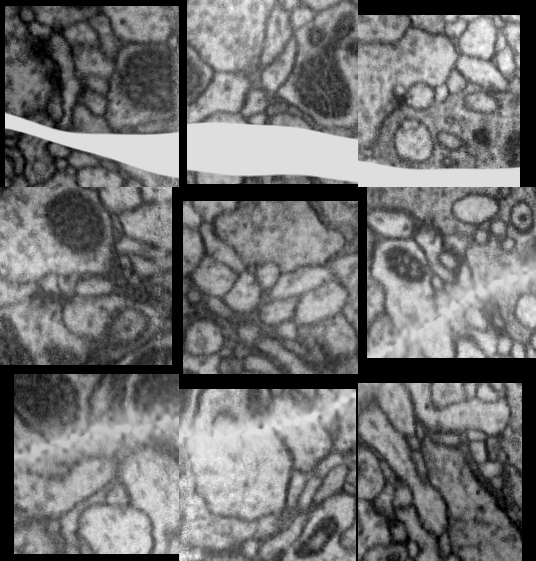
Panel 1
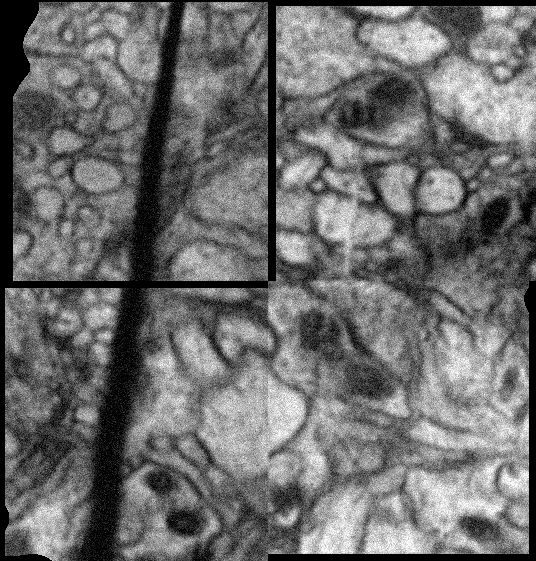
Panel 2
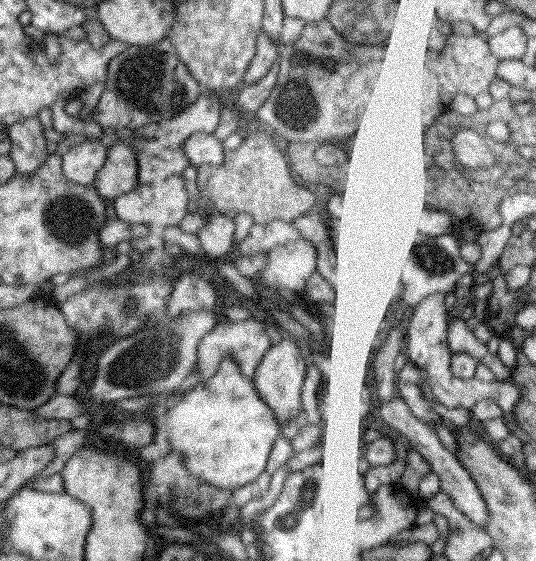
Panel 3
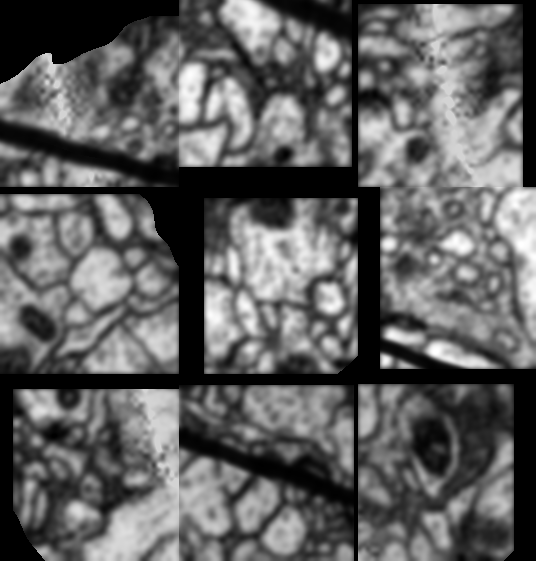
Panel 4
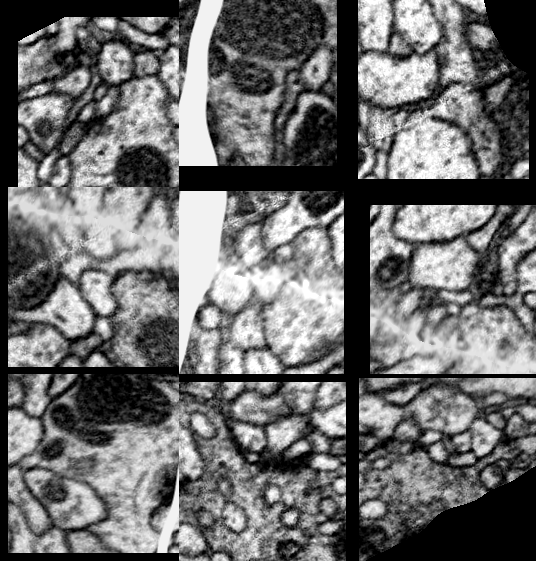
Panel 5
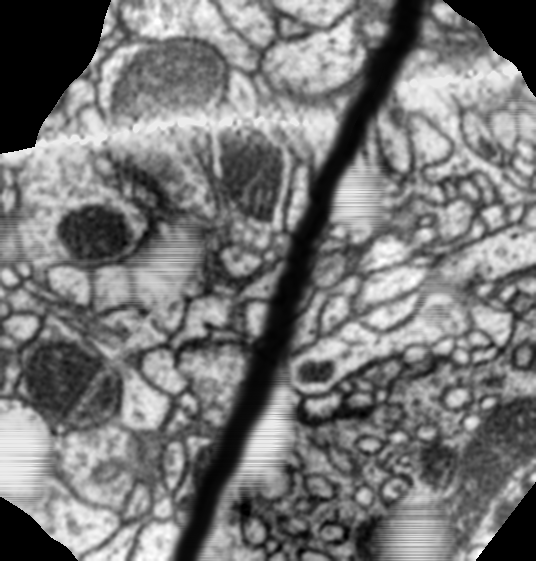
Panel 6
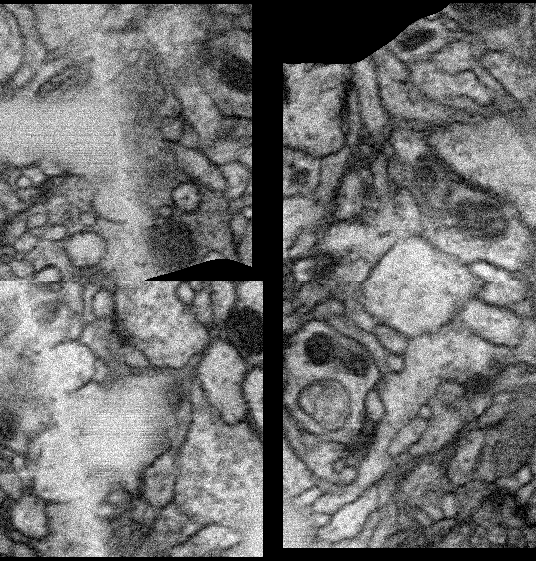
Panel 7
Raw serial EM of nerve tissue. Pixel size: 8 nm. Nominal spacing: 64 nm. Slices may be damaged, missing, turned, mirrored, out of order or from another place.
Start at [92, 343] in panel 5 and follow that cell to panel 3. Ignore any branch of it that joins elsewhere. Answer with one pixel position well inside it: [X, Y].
[229, 122]

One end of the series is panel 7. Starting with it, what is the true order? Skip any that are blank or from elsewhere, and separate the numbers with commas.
7, 2, 4, 3, 1, 6, 5

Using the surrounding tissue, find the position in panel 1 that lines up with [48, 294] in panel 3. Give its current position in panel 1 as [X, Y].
[48, 298]

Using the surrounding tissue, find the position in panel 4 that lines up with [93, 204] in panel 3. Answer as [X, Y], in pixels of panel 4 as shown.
[241, 550]

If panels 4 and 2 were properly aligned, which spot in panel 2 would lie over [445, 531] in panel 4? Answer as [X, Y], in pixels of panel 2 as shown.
[430, 426]

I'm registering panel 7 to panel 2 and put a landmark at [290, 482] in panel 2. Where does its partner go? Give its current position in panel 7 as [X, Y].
[338, 262]

